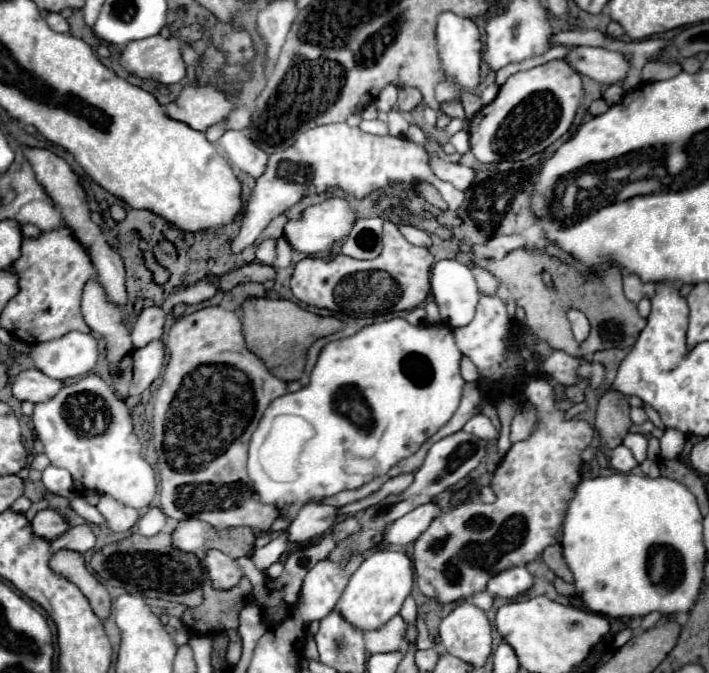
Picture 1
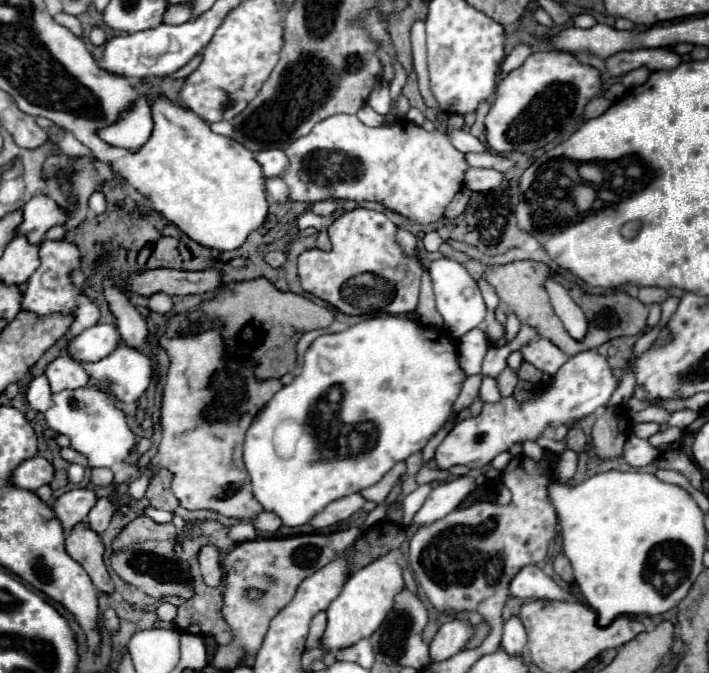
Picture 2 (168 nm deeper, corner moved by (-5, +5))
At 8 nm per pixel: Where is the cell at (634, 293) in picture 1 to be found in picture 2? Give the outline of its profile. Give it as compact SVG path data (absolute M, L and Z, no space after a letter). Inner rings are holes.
M639 288L637 298L639 298L643 304L647 304L647 306L651 306L651 304L661 304L661 302L665 302L665 298L667 298L667 290L665 290L665 288Z

